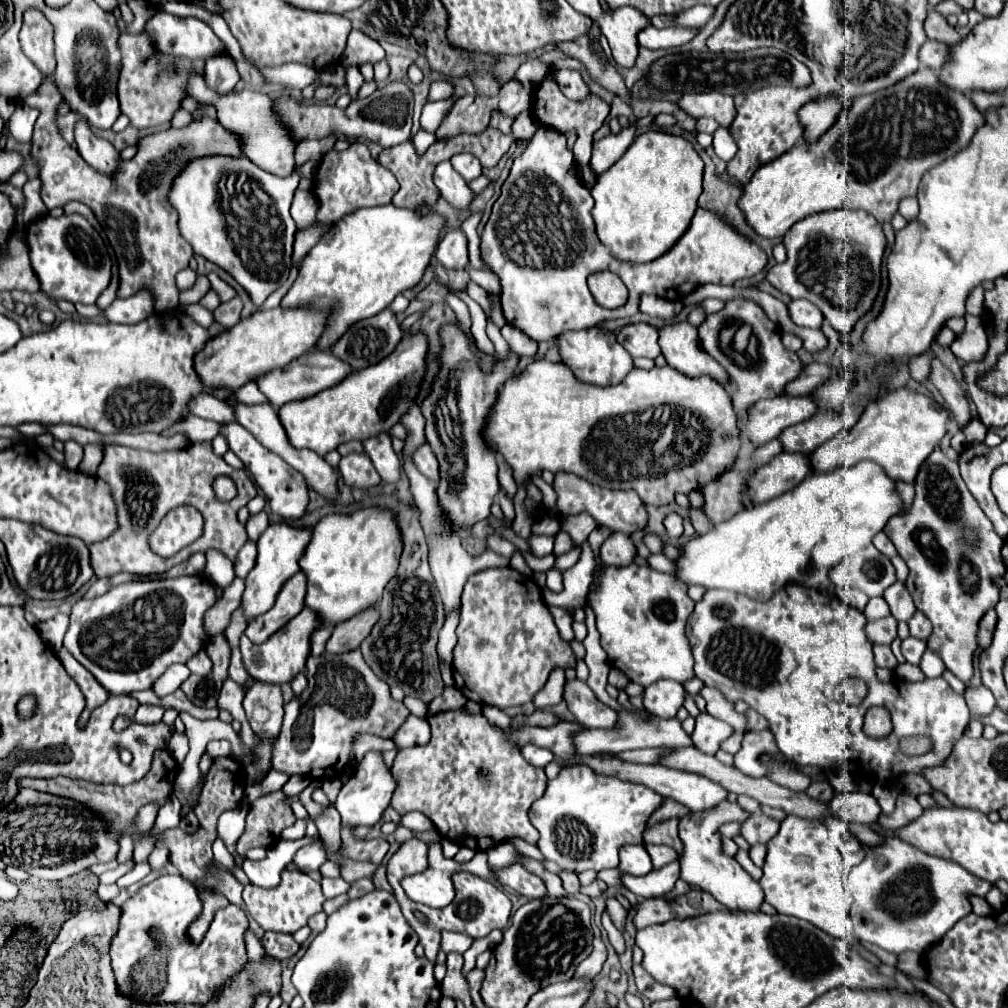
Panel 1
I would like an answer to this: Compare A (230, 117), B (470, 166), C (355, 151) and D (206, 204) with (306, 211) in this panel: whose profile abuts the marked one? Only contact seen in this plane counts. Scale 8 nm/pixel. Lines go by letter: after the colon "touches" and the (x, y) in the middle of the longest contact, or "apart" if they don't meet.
A: apart
B: apart
C: touches (318, 203)
D: touches (290, 206)

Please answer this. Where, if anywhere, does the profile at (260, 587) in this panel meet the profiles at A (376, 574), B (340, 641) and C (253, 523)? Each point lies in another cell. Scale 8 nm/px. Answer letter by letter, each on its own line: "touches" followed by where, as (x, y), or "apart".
A: touches (303, 550)
B: apart
C: touches (262, 533)

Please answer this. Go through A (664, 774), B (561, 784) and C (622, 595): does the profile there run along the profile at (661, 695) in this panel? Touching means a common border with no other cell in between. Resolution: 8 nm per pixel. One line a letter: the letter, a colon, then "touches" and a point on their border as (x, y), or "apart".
A: apart
B: apart
C: touches (666, 678)

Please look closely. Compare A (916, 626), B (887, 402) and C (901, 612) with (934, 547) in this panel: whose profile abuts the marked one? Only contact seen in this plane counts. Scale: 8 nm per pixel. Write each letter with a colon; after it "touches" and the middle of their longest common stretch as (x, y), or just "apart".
A: touches (929, 621)
B: touches (922, 463)
C: touches (910, 594)

